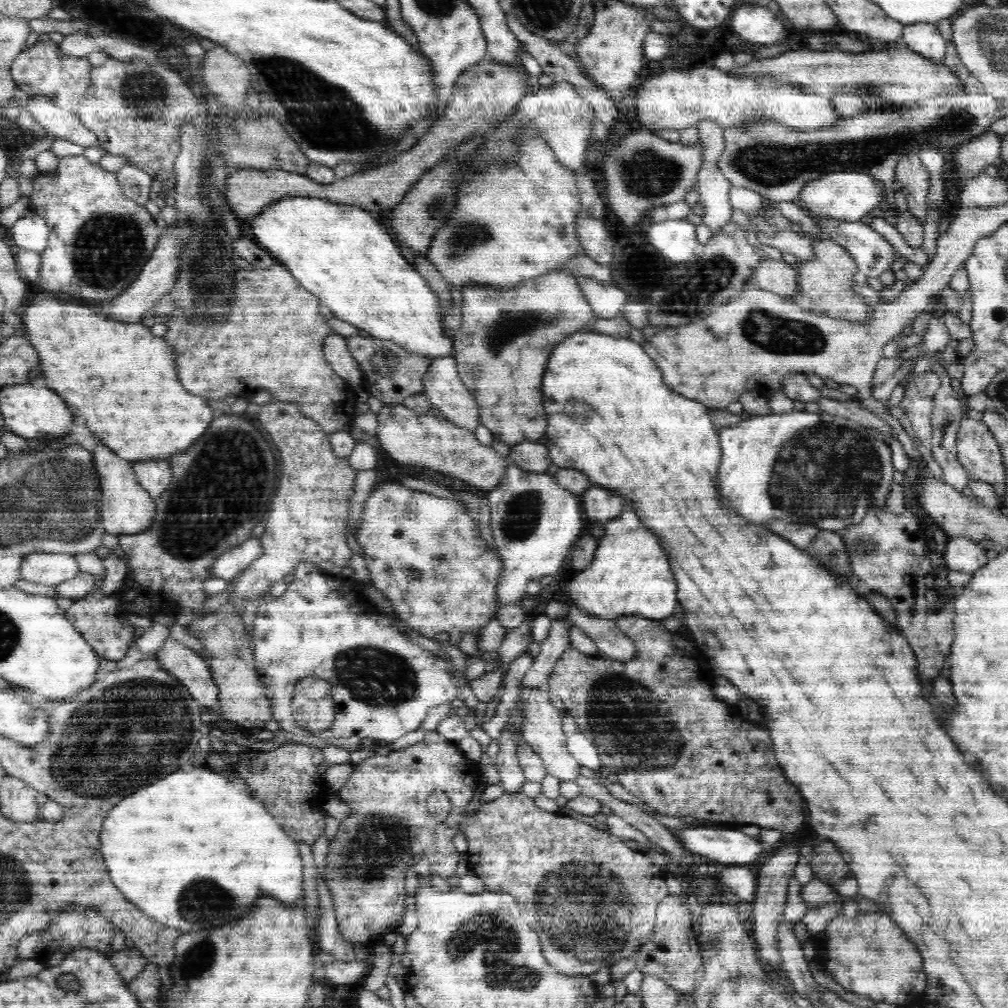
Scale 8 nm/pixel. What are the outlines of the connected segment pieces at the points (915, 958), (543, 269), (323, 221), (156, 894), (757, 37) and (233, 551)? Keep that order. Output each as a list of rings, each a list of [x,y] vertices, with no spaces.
[[[858,912],[854,918],[836,915],[824,929],[826,935],[826,974],[830,974],[846,992],[868,996],[874,1002],[888,1002],[905,1007],[914,996],[923,994],[927,974],[923,971],[922,956],[896,922],[882,912]]]
[[[524,134],[520,140],[522,144],[522,158],[520,158],[520,164],[518,166],[492,166],[492,170],[488,174],[482,174],[482,176],[474,176],[457,195],[457,206],[453,211],[453,214],[448,218],[446,224],[442,224],[442,229],[435,235],[433,242],[430,243],[429,250],[425,252],[426,258],[434,264],[436,270],[440,272],[444,280],[449,284],[450,288],[457,290],[464,290],[464,288],[470,288],[470,286],[487,286],[487,288],[498,289],[514,289],[515,286],[520,286],[524,281],[528,281],[531,278],[539,277],[546,274],[548,271],[556,271],[559,266],[566,262],[571,257],[574,257],[580,252],[580,241],[578,241],[578,230],[575,226],[575,222],[578,221],[578,217],[582,214],[582,206],[580,201],[579,188],[576,187],[576,174],[570,171],[567,167],[564,167],[562,162],[559,162],[555,151],[546,144],[545,139],[536,134]]]
[[[284,196],[284,198],[274,200],[264,211],[260,212],[260,216],[254,220],[252,228],[254,228],[254,234],[256,234],[255,240],[258,240],[258,244],[266,248],[266,251],[277,262],[288,267],[288,270],[298,279],[298,282],[306,290],[314,293],[320,299],[322,306],[328,307],[332,311],[335,319],[349,322],[357,326],[359,330],[365,330],[369,336],[374,338],[397,342],[404,350],[417,352],[422,358],[429,358],[431,361],[440,355],[455,354],[453,339],[444,333],[444,323],[442,323],[443,309],[440,306],[438,295],[430,289],[428,282],[418,273],[415,265],[410,264],[410,262],[404,259],[404,256],[400,253],[400,246],[394,240],[394,236],[390,233],[387,224],[377,220],[364,208],[352,206],[352,204],[348,203],[336,203],[333,200],[320,199],[317,196]]]
[[[192,768],[190,772],[176,770],[176,772],[168,774],[166,778],[154,782],[152,786],[146,786],[146,788],[138,790],[136,794],[120,800],[120,804],[116,803],[105,815],[98,838],[101,856],[112,882],[120,889],[120,892],[138,906],[145,916],[176,929],[181,934],[212,929],[224,926],[223,924],[226,922],[232,922],[232,918],[236,918],[236,914],[244,914],[244,906],[248,906],[248,902],[252,902],[252,898],[256,898],[256,890],[268,890],[268,894],[272,894],[272,898],[284,898],[284,902],[298,903],[300,906],[304,900],[303,858],[300,857],[296,842],[288,838],[284,828],[276,822],[276,818],[272,814],[268,814],[264,804],[246,792],[246,786],[242,780],[228,780],[222,774],[216,774],[206,768]]]
[[[743,3],[728,18],[727,25],[748,42],[774,44],[784,40],[788,30],[772,13],[767,7]]]
[[[250,538],[238,546],[224,551],[212,560],[208,573],[212,577],[223,578],[232,582],[236,576],[244,572],[248,566],[261,554],[260,539]]]

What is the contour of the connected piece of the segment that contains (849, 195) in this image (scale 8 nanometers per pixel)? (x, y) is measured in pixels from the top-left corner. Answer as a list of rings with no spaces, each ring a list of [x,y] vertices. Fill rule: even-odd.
[[[840,171],[808,182],[797,198],[802,203],[802,209],[806,209],[810,215],[858,222],[875,207],[879,207],[884,198],[884,188],[886,185],[882,186],[882,181],[862,171]]]

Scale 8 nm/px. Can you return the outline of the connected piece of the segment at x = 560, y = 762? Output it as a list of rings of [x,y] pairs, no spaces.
[[[532,690],[532,692],[522,692],[520,698],[526,700],[526,712],[522,719],[523,739],[532,747],[536,754],[540,755],[548,774],[558,778],[560,783],[566,780],[576,780],[580,774],[579,762],[568,752],[566,736],[562,729],[562,716],[558,708],[555,708],[549,701],[550,692],[548,690]]]

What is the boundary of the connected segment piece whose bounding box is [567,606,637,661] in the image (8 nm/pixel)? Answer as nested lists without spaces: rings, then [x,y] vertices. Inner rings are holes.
[[[568,606],[568,609],[567,618],[593,639],[602,655],[622,661],[636,656],[635,642],[618,628],[614,620],[593,618],[576,606]]]

